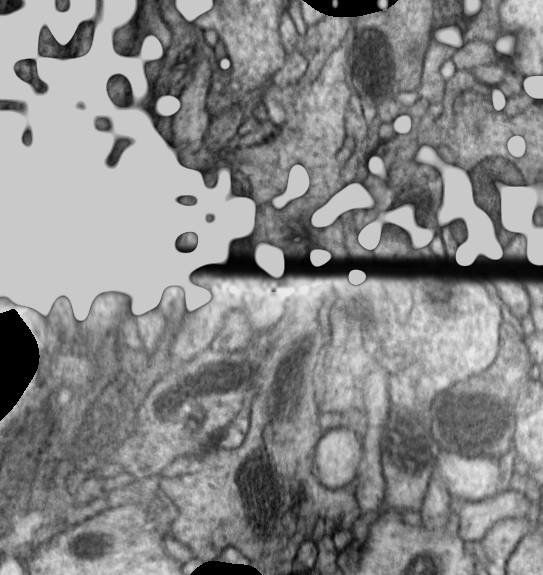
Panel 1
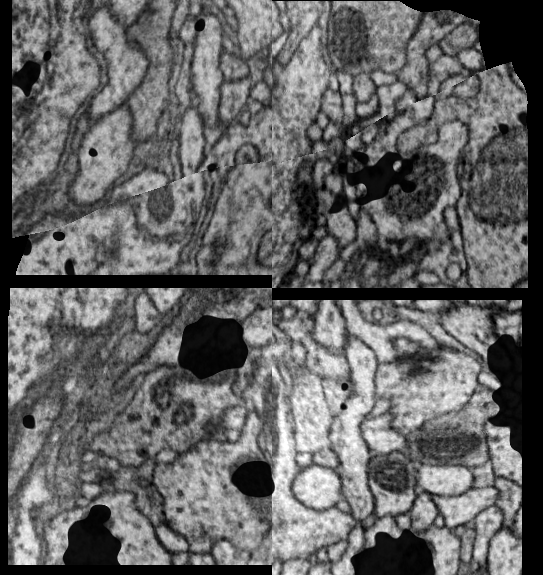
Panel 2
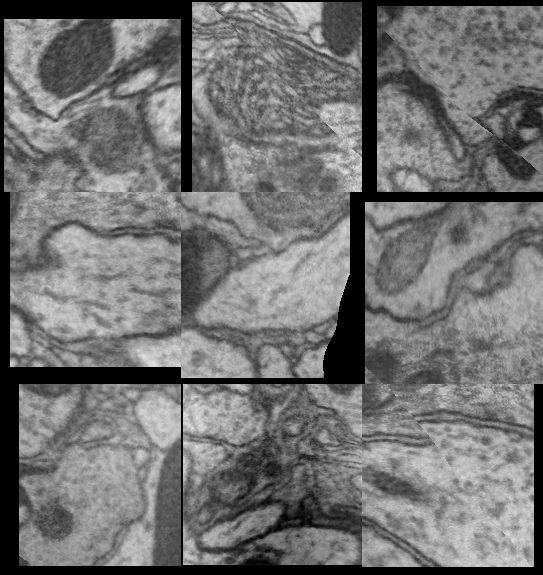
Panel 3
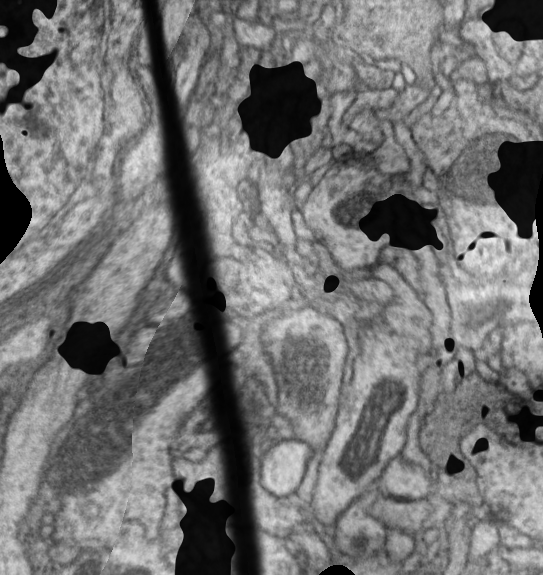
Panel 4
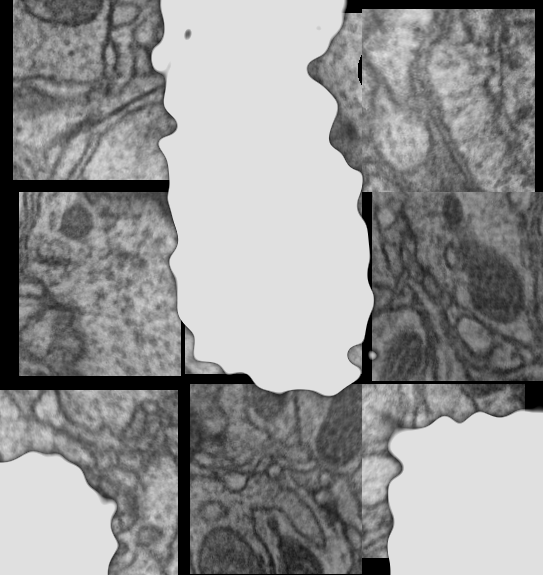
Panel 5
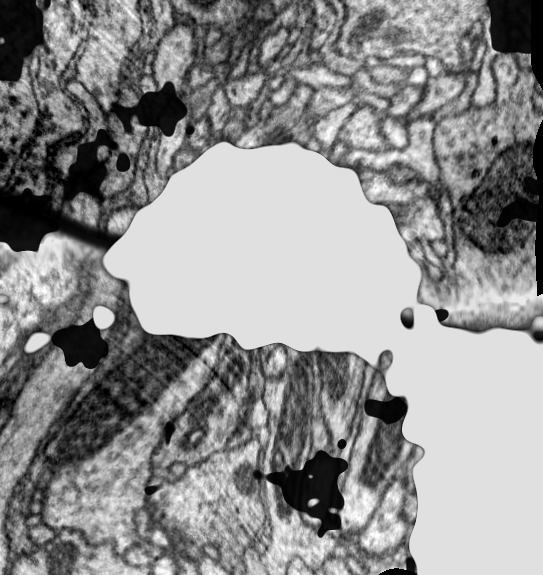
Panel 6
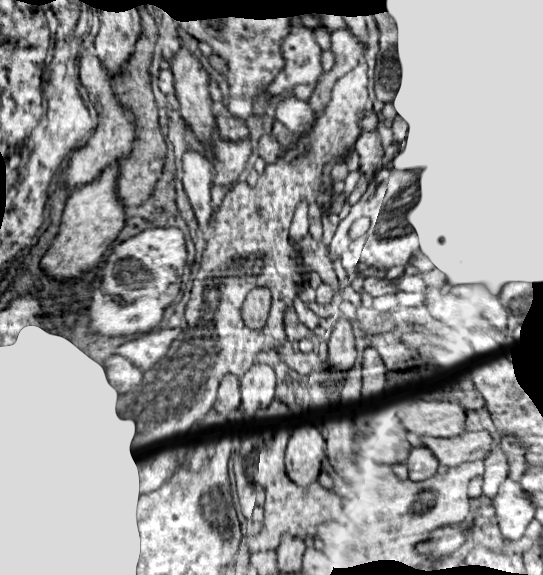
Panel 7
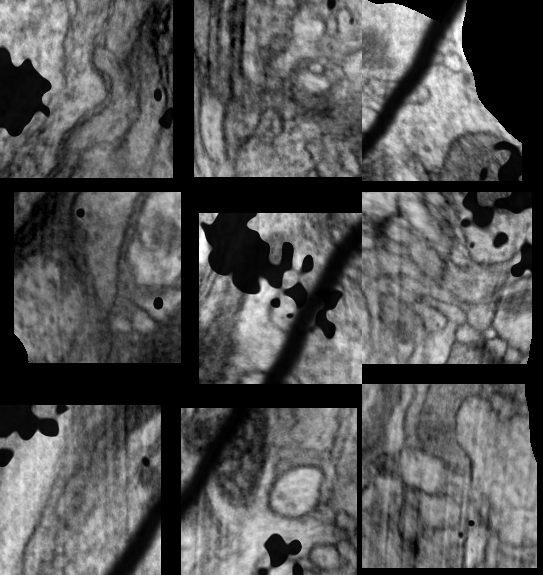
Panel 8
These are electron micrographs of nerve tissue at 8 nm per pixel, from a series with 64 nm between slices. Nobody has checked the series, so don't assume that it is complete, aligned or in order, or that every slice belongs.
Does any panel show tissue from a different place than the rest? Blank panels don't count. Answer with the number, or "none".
3

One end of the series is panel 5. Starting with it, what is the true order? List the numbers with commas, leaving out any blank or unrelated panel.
5, 1, 2, 7, 8, 6, 4

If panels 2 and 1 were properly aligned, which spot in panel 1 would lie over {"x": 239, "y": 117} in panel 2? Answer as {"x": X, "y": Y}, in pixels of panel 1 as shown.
{"x": 223, "y": 152}

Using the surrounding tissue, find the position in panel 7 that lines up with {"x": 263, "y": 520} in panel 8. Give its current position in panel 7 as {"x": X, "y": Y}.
{"x": 280, "y": 487}

